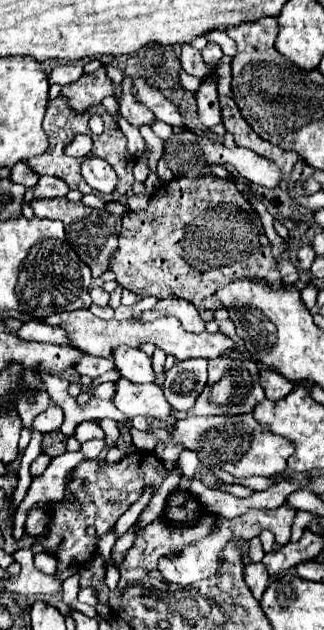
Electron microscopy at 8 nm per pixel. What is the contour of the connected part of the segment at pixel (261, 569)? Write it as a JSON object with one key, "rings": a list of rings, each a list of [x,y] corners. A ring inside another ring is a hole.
{"rings":[[[248,563],[246,565],[244,579],[246,579],[246,585],[250,587],[252,595],[260,601],[262,599],[262,593],[268,587],[268,581],[270,581],[270,575],[268,575],[266,565],[264,563]]]}

